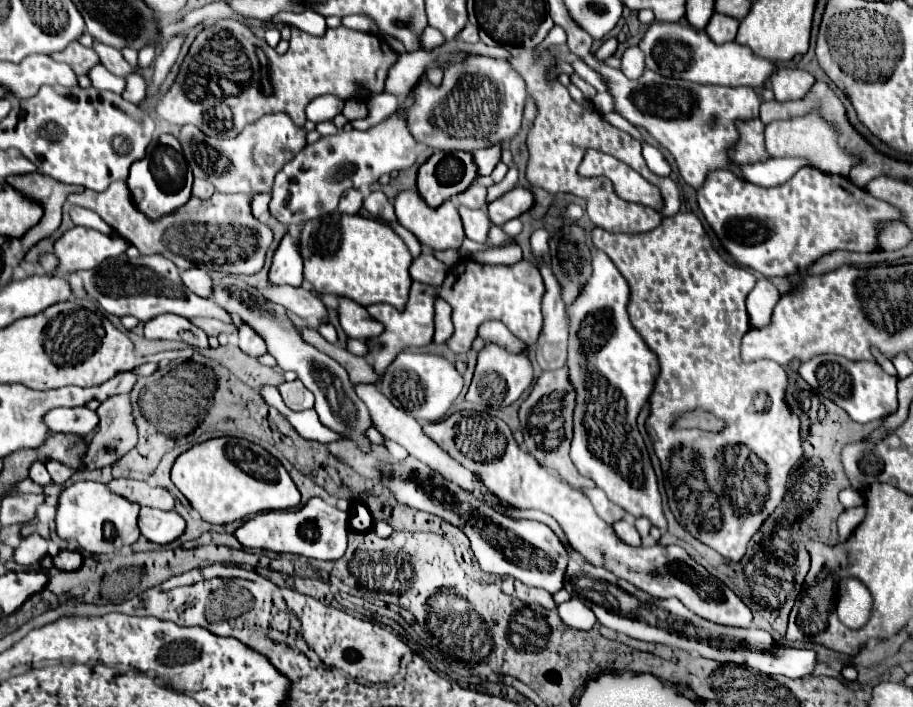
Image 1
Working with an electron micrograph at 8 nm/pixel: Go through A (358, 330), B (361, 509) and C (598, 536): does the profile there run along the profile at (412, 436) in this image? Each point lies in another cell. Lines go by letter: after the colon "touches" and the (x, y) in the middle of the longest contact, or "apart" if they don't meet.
A: apart
B: apart
C: touches (454, 458)

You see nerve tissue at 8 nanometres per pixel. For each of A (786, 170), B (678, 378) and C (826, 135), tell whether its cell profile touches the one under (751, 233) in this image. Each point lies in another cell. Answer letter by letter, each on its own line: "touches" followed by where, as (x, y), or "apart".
A: touches (779, 184)
B: touches (745, 267)
C: touches (827, 173)

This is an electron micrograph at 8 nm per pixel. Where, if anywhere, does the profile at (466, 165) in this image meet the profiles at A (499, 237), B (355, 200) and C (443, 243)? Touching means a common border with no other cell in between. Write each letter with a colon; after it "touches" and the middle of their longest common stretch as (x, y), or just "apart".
A: apart
B: apart
C: touches (427, 204)

